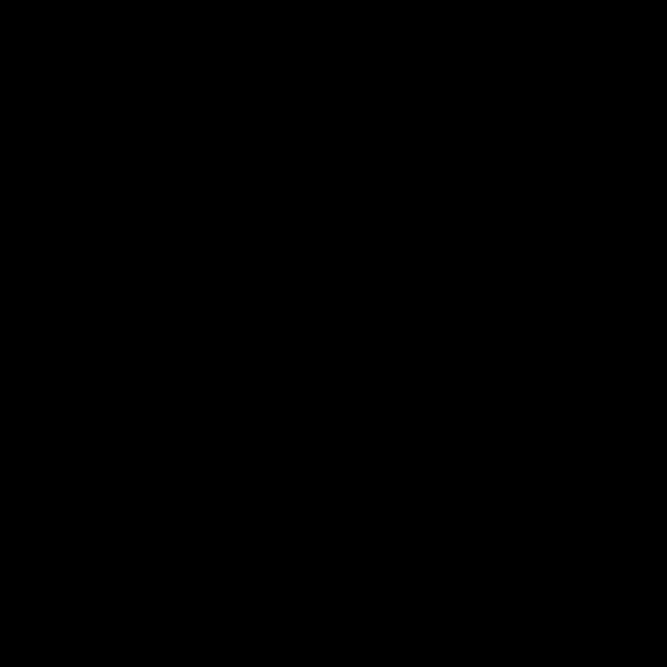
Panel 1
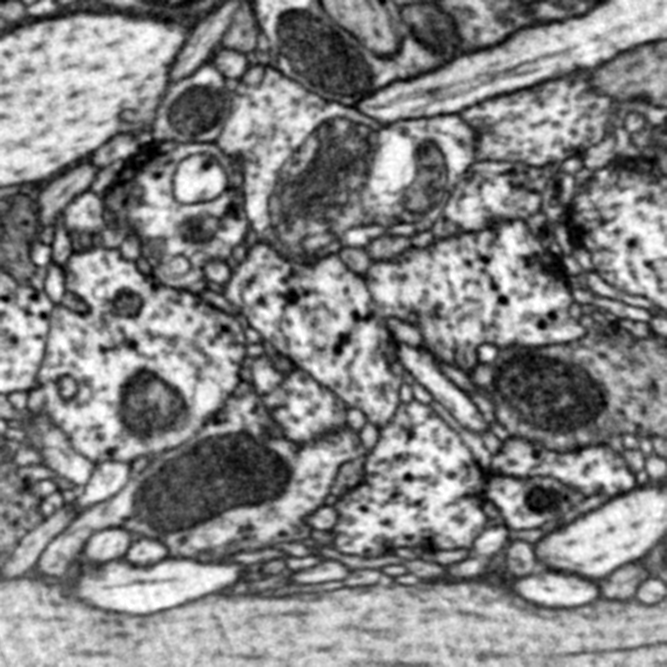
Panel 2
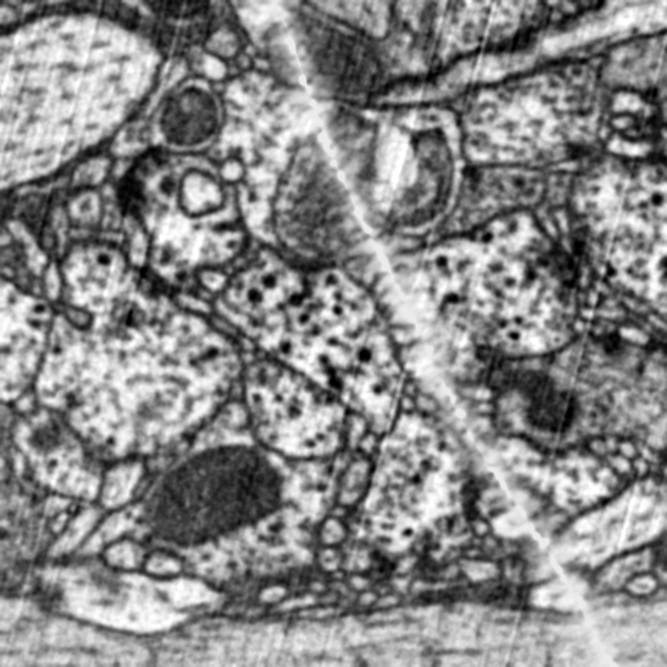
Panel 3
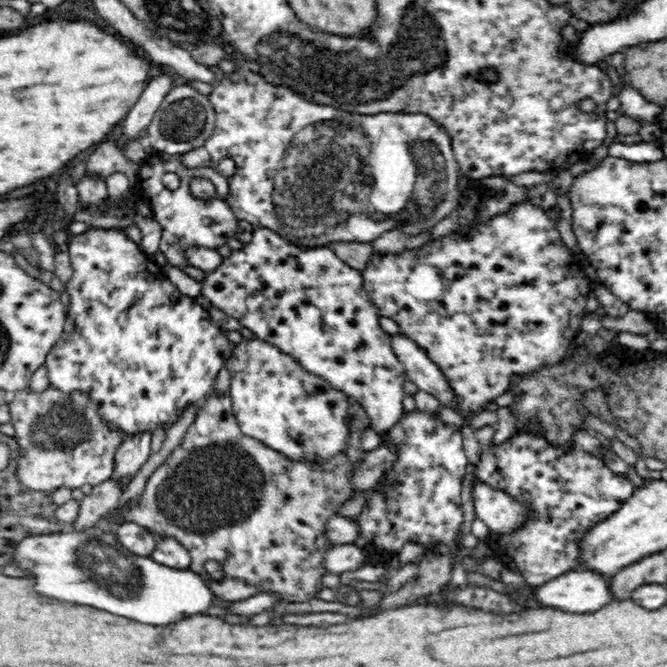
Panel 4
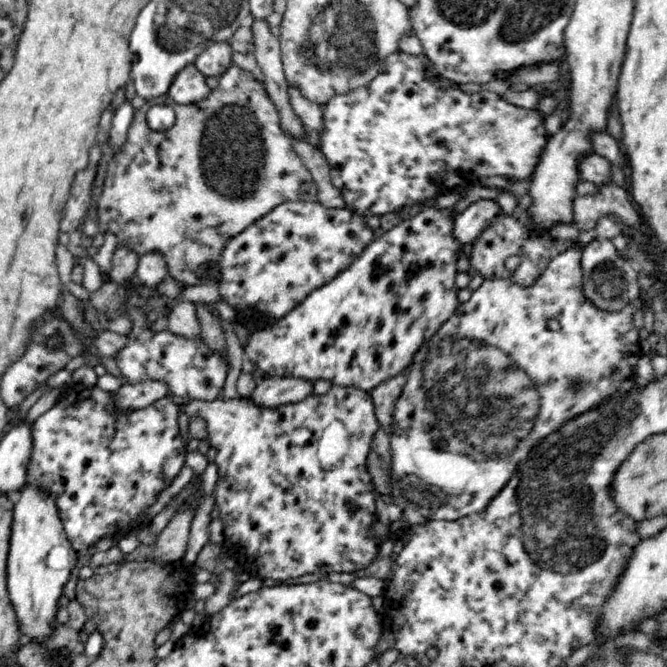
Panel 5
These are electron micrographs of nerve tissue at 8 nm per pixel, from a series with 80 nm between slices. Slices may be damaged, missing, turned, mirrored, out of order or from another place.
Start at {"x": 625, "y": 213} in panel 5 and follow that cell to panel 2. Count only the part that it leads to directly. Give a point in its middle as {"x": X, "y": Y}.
{"x": 60, "y": 194}

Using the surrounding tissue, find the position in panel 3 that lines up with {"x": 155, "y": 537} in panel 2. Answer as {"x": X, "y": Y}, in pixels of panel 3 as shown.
{"x": 164, "y": 551}

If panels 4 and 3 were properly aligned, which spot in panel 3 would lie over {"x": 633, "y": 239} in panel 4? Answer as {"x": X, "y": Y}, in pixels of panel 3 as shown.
{"x": 622, "y": 237}

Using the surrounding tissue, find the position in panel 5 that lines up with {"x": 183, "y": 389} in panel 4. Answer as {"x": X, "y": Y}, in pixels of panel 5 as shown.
{"x": 340, "y": 166}

